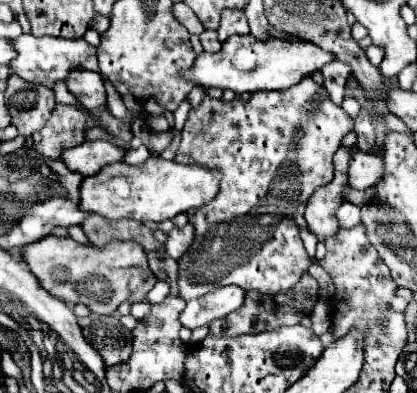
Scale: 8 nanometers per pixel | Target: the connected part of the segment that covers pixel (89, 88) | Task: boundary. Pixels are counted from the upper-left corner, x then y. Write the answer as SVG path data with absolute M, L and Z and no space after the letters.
M72 71L66 77L68 89L76 95L80 105L88 111L102 109L106 105L106 91L102 85L102 77L92 71Z

